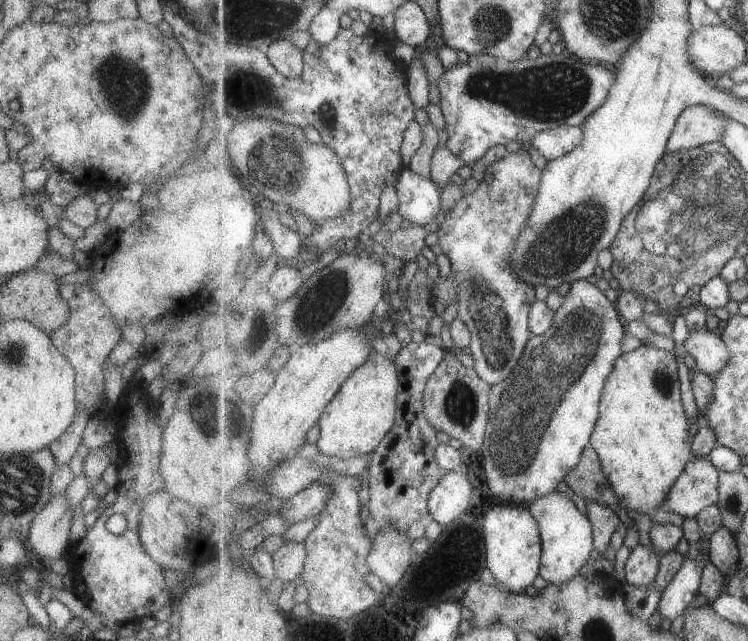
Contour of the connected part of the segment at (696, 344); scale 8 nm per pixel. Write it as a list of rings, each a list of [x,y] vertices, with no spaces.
[[[710,329],[692,330],[684,341],[684,348],[697,362],[700,372],[709,374],[709,379],[719,374],[731,360],[731,350],[721,334]]]

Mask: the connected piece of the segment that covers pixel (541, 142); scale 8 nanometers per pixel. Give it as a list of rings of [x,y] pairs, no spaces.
[[[563,125],[540,132],[532,140],[533,147],[548,161],[554,161],[575,150],[583,142],[585,134],[579,126]]]

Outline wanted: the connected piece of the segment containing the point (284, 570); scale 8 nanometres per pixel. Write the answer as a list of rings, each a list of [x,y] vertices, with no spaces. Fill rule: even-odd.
[[[287,540],[273,555],[277,578],[283,581],[292,581],[304,572],[307,562],[308,549],[306,540],[300,542]]]

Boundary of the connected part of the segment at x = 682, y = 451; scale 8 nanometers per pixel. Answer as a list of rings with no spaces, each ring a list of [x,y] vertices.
[[[641,345],[637,350],[627,351],[617,358],[616,369],[609,374],[600,402],[600,417],[593,431],[591,446],[599,454],[603,472],[613,485],[621,504],[638,515],[651,516],[669,498],[669,490],[693,460],[691,444],[694,436],[689,434],[689,418],[685,414],[677,356],[674,351],[655,349]]]

